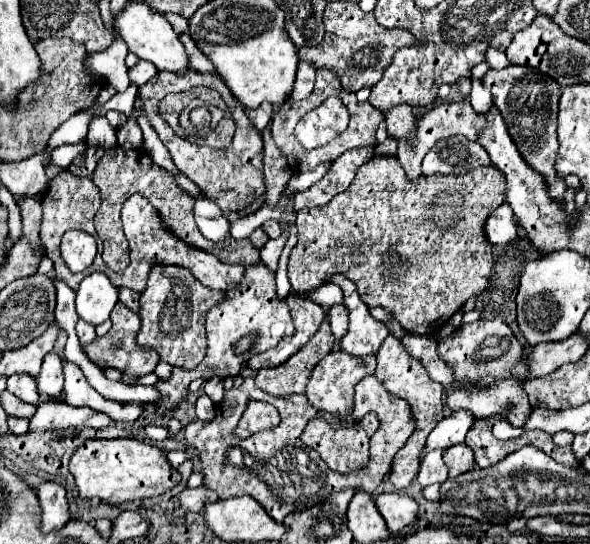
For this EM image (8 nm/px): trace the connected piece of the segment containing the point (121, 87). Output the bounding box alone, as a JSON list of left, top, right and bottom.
[84,32,130,92]

